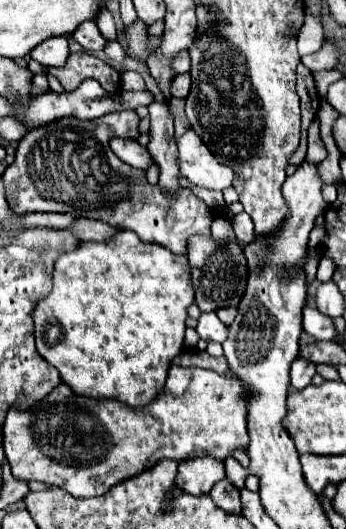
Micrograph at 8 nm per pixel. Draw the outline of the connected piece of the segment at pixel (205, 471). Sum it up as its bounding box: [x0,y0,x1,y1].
[176,458,226,496]

